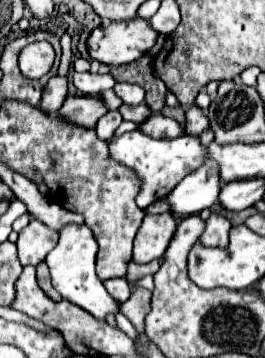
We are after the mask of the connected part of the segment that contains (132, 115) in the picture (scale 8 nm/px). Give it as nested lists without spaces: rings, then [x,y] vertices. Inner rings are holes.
[[[141,103],[141,105],[137,105],[137,107],[129,107],[129,105],[121,105],[119,107],[119,113],[121,113],[121,117],[125,119],[125,121],[133,121],[133,123],[143,123],[149,115],[151,115],[151,111],[149,111],[149,107],[145,105],[145,103]]]

